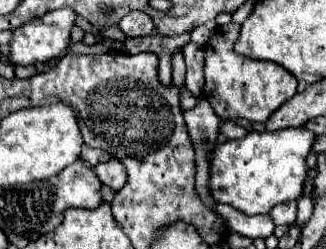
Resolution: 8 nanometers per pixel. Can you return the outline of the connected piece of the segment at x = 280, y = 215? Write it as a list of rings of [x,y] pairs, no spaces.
[[[284,202],[270,210],[270,216],[274,218],[274,224],[294,224],[296,220],[296,202]]]

